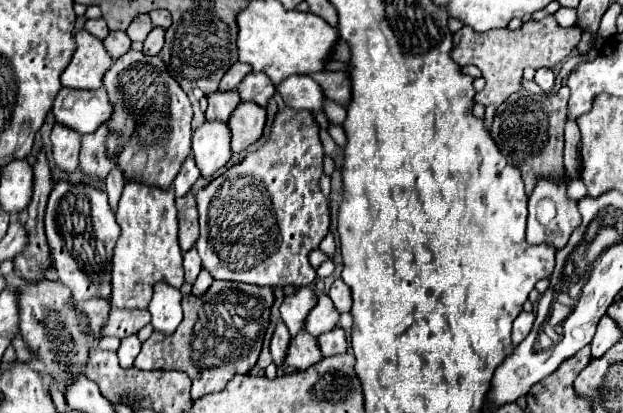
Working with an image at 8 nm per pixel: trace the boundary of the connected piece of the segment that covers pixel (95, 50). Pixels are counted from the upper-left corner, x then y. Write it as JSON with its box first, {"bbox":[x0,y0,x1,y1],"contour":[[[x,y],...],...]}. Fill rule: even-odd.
{"bbox":[62,30,112,90],"contour":[[[80,30],[74,40],[78,48],[62,74],[62,86],[98,90],[102,86],[102,76],[112,66],[112,56],[106,52],[104,44],[86,30]]]}

